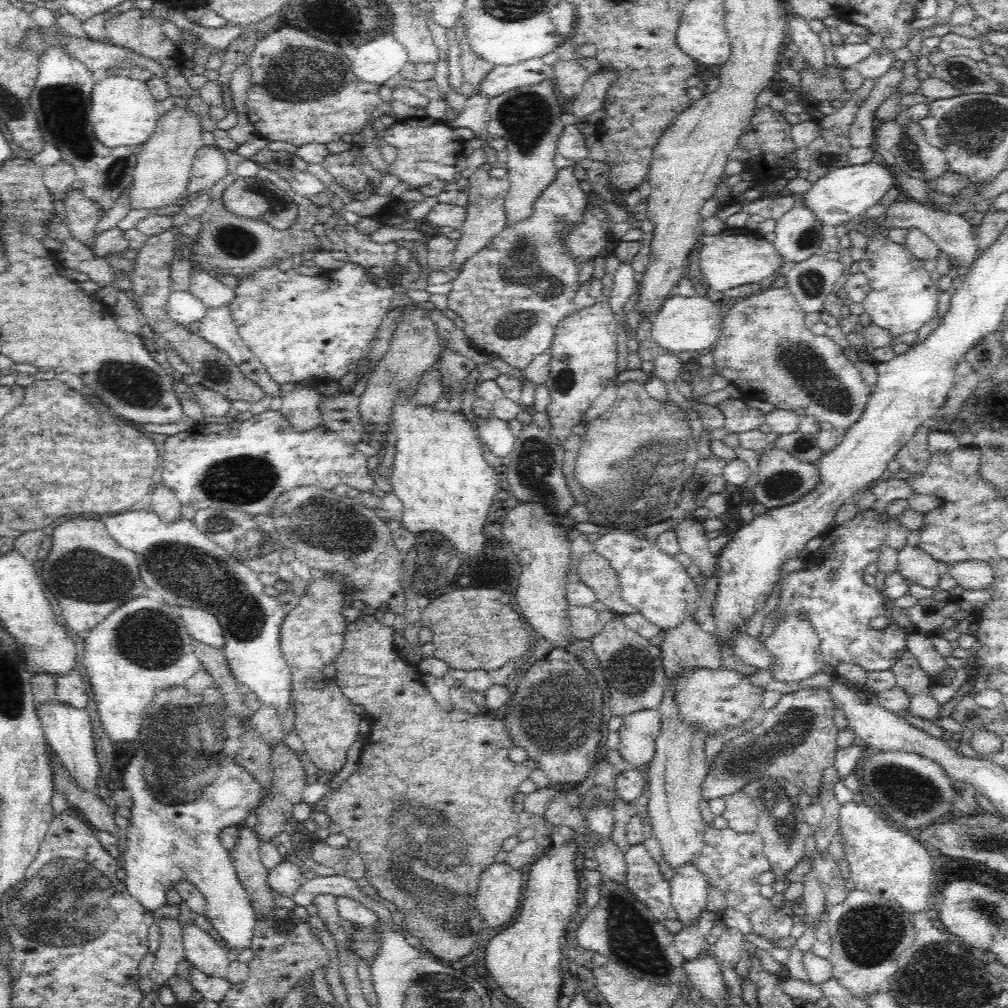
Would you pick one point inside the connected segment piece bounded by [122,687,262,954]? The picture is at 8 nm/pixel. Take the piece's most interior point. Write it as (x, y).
(182, 798)

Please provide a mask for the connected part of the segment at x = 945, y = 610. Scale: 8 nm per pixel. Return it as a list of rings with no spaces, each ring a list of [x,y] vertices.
[[[956,586],[950,591],[934,593],[930,598],[919,600],[918,604],[909,608],[909,618],[914,631],[924,636],[941,633],[944,622],[952,618],[956,612],[974,613],[992,598],[988,588],[983,590],[965,590]]]

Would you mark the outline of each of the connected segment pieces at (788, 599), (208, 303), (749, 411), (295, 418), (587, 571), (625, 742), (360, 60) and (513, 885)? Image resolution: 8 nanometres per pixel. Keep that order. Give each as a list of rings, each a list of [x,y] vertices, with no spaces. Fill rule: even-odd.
[[[873,507],[860,509],[846,522],[828,530],[823,536],[822,546],[811,552],[805,562],[804,568],[792,574],[783,574],[778,586],[778,604],[770,614],[772,624],[776,628],[781,626],[791,617],[800,617],[808,620],[812,625],[818,639],[823,661],[827,666],[840,666],[840,664],[856,664],[868,672],[884,672],[892,670],[900,662],[900,652],[907,650],[907,639],[909,633],[905,631],[898,622],[893,619],[891,610],[878,597],[875,588],[871,588],[864,582],[865,570],[868,566],[878,563],[882,548],[892,548],[897,553],[902,553],[908,547],[908,534],[911,530],[900,523],[897,516],[886,514],[886,510],[878,512]],[[878,617],[888,619],[888,626],[882,630],[872,628],[872,620]]]
[[[194,269],[189,272],[188,291],[208,308],[231,302],[234,296],[234,293],[220,283],[214,274]]]
[[[729,399],[718,404],[720,411],[724,413],[727,432],[750,432],[759,430],[766,422],[762,411],[748,407],[745,399]]]
[[[297,388],[282,398],[281,413],[288,419],[296,432],[314,432],[323,429],[324,419],[318,407],[317,389]]]
[[[596,555],[585,556],[580,565],[580,582],[588,584],[596,594],[597,601],[604,603],[607,610],[616,617],[639,614],[638,608],[631,606],[623,598],[623,585],[619,573],[608,560]]]
[[[642,709],[623,719],[618,748],[623,764],[628,767],[648,765],[656,752],[655,740],[662,726],[659,710]]]
[[[390,32],[377,34],[372,40],[368,40],[362,46],[358,46],[358,56],[356,56],[354,62],[351,62],[352,73],[354,73],[358,82],[378,87],[384,86],[390,79],[400,77],[400,74],[408,64],[410,63],[406,49]]]
[[[495,861],[489,867],[484,869],[480,875],[477,894],[475,898],[475,908],[482,917],[484,924],[488,926],[504,926],[510,922],[510,918],[514,918],[519,910],[518,900],[522,894],[522,871],[515,869],[507,861]]]

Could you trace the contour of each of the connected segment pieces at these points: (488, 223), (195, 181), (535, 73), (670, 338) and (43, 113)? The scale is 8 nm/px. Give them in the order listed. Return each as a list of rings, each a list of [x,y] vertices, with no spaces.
[[[483,163],[477,169],[468,174],[468,198],[469,204],[466,207],[467,216],[462,226],[461,237],[456,240],[456,250],[453,254],[453,264],[450,268],[452,275],[457,275],[464,270],[466,262],[474,258],[478,252],[490,246],[490,242],[500,236],[506,226],[505,196],[509,191],[506,180],[501,180],[490,175],[493,166],[490,163]]]
[[[204,145],[193,158],[188,194],[209,189],[228,174],[228,159],[216,145]]]
[[[541,58],[512,66],[494,67],[495,70],[481,85],[483,95],[489,100],[524,87],[534,87],[545,81],[553,81],[553,66],[542,62]]]
[[[668,296],[656,311],[651,333],[662,350],[671,350],[671,352],[703,351],[710,349],[720,336],[724,314],[720,314],[720,310],[714,306],[714,302],[704,296]]]
[[[61,48],[46,50],[39,62],[39,78],[30,107],[36,115],[45,145],[56,147],[61,161],[71,164],[75,182],[82,184],[79,190],[82,198],[90,200],[104,216],[132,186],[139,154],[130,146],[109,148],[96,139],[87,118],[91,112],[91,93],[96,84],[92,75],[82,63],[70,58]]]

